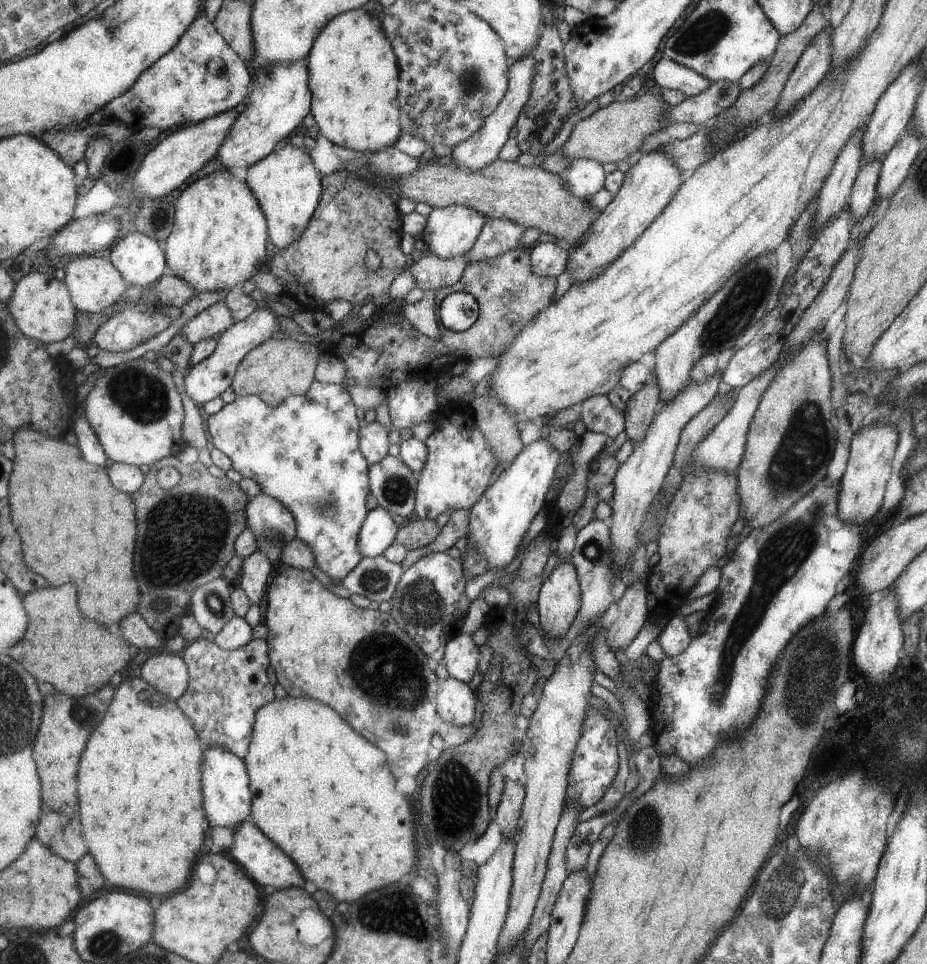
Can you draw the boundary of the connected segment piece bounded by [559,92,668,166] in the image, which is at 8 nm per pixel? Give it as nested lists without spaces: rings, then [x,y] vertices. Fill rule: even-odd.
[[[645,92],[637,98],[613,101],[605,108],[599,108],[593,114],[589,114],[587,118],[581,118],[573,124],[571,134],[559,148],[561,156],[565,159],[567,166],[573,160],[582,158],[598,161],[601,165],[625,161],[631,153],[637,151],[641,142],[649,134],[668,126],[667,106],[665,100],[651,92]]]

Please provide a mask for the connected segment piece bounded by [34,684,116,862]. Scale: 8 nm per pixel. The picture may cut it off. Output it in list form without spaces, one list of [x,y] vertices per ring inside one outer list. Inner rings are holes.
[[[109,684],[95,694],[79,698],[71,698],[67,694],[49,696],[45,704],[43,724],[39,728],[39,738],[35,740],[34,760],[42,781],[43,798],[43,816],[41,816],[37,838],[46,846],[51,846],[51,851],[73,862],[79,862],[89,852],[89,846],[83,838],[81,818],[79,818],[79,796],[77,796],[79,760],[85,752],[91,732],[103,722],[107,712],[110,712],[115,694],[116,689]],[[67,824],[69,824],[69,838],[65,836]]]

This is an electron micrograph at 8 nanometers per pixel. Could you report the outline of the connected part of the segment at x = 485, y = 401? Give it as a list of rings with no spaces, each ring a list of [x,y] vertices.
[[[487,395],[473,398],[471,412],[477,422],[479,432],[486,438],[487,445],[497,462],[511,464],[522,451],[517,422],[503,404]]]

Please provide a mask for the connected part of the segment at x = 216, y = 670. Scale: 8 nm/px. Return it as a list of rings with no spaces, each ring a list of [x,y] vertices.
[[[210,638],[198,639],[185,645],[179,656],[187,666],[188,682],[185,692],[175,700],[175,704],[190,718],[201,745],[221,744],[235,756],[246,756],[247,746],[251,741],[255,712],[257,708],[273,701],[273,686],[267,678],[269,660],[267,660],[266,640],[251,640],[240,648],[227,651],[215,645]]]

